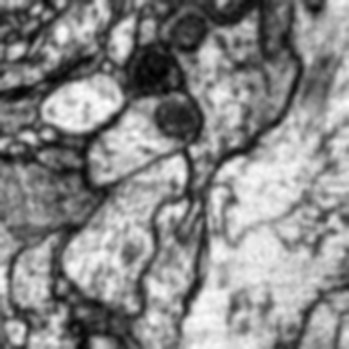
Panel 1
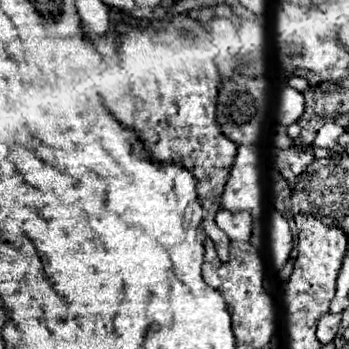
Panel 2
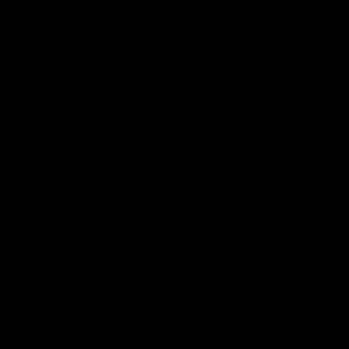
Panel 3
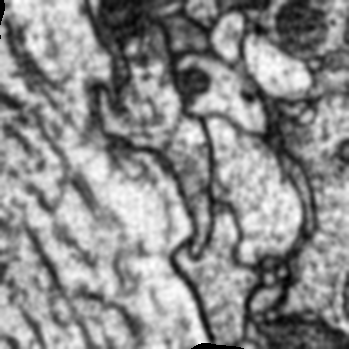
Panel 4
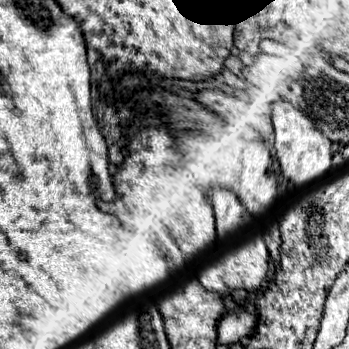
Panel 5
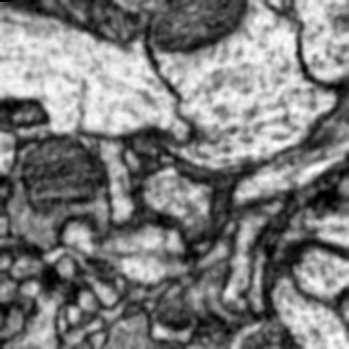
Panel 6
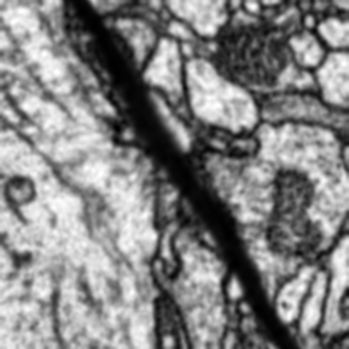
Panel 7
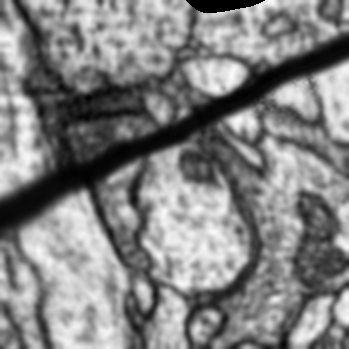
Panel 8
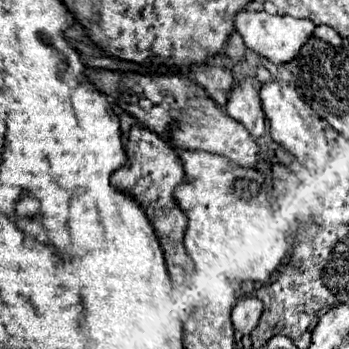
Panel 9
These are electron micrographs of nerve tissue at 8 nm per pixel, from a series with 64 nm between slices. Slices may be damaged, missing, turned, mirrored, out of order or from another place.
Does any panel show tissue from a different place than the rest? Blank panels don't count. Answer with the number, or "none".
6

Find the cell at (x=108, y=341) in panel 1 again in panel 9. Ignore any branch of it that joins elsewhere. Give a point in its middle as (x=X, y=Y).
(x=246, y=315)

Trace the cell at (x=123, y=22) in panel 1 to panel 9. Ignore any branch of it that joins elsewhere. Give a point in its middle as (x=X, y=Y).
(x=245, y=106)

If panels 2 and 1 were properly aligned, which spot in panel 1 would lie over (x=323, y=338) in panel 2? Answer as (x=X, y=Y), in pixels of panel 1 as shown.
(x=18, y=347)

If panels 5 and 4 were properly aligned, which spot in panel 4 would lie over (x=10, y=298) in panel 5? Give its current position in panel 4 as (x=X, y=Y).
(x=33, y=259)

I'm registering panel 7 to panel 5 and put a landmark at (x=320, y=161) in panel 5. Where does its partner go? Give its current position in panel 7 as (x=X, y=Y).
(x=250, y=108)

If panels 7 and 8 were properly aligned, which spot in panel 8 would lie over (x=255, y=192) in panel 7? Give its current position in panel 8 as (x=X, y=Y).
(x=283, y=214)

